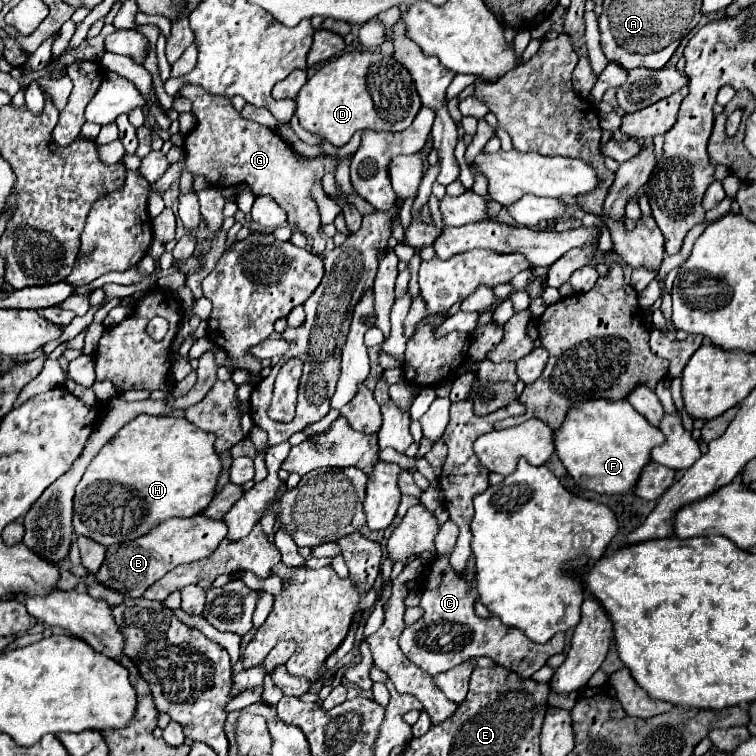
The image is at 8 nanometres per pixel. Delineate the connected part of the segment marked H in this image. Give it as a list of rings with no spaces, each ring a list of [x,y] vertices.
[[[147,414],[137,416],[99,450],[99,454],[85,470],[81,482],[77,484],[73,508],[75,532],[103,546],[111,546],[125,542],[127,538],[135,540],[169,518],[189,518],[199,514],[215,496],[215,486],[221,474],[221,460],[213,448],[213,442],[215,434],[207,434],[195,428],[185,418]]]

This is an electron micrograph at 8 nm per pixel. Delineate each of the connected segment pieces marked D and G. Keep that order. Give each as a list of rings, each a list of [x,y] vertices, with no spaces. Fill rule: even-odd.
[[[345,52],[333,60],[327,60],[309,80],[307,84],[301,88],[301,92],[295,98],[297,108],[295,108],[295,116],[299,118],[299,124],[309,130],[309,132],[319,132],[327,142],[331,142],[333,146],[343,146],[349,142],[349,138],[365,128],[371,130],[391,130],[391,132],[401,132],[405,128],[411,126],[411,122],[415,120],[419,108],[421,108],[421,100],[419,94],[415,90],[413,78],[407,72],[407,68],[403,64],[399,64],[393,56],[381,54],[381,52]]]
[[[199,86],[181,88],[181,96],[193,102],[193,114],[197,118],[197,128],[185,138],[187,162],[173,164],[157,182],[151,184],[153,190],[165,194],[171,182],[179,180],[183,166],[191,170],[193,176],[203,174],[211,184],[219,188],[247,184],[253,188],[255,196],[271,196],[289,216],[291,228],[317,236],[319,234],[319,210],[311,198],[311,186],[317,178],[323,178],[327,170],[335,170],[335,162],[325,158],[309,158],[305,162],[293,156],[293,150],[283,138],[257,122],[243,120],[233,108],[231,100],[225,96],[213,96]]]

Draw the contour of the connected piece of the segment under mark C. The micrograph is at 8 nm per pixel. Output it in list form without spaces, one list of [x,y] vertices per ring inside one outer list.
[[[437,556],[429,566],[427,580],[423,584],[421,608],[425,610],[425,614],[419,622],[403,630],[399,638],[401,652],[431,676],[447,672],[467,658],[487,656],[495,660],[495,664],[517,672],[521,678],[531,678],[541,666],[545,666],[545,662],[553,654],[563,652],[565,632],[555,634],[545,644],[535,644],[527,640],[527,636],[523,636],[523,632],[519,632],[517,628],[507,628],[503,622],[499,622],[499,618],[475,616],[475,598],[475,588],[469,590],[469,584],[463,580],[463,576],[455,576],[449,558]]]

